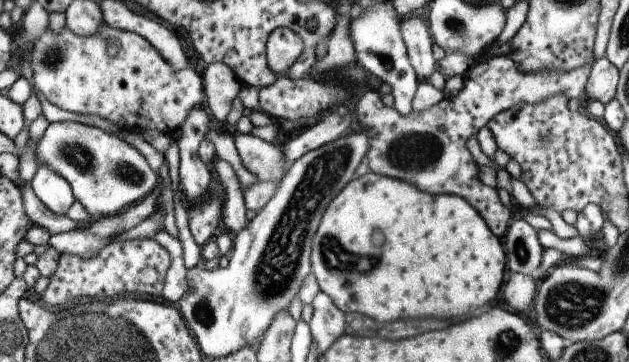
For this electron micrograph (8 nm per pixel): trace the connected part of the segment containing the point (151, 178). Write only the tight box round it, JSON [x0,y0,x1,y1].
[37,122,161,220]

